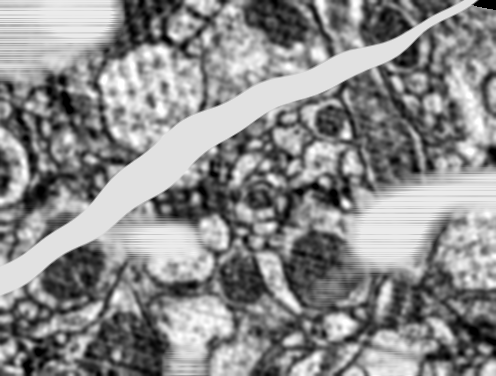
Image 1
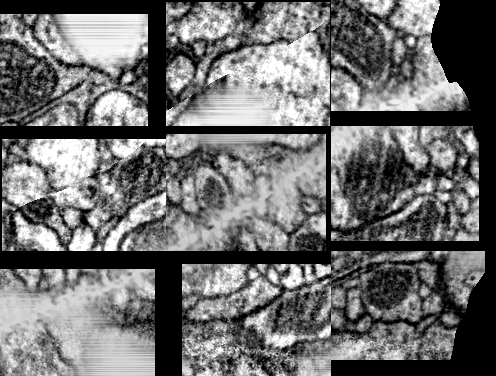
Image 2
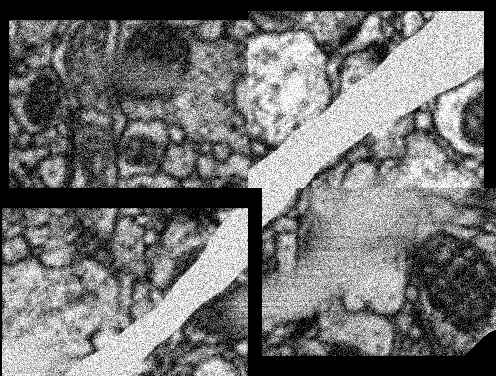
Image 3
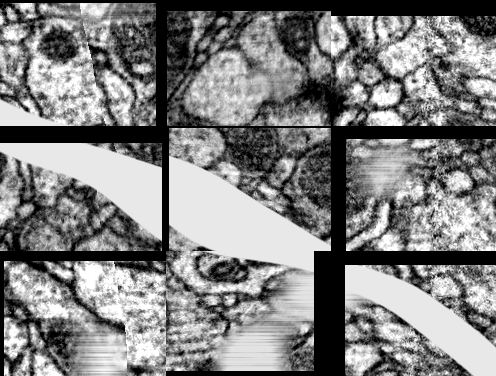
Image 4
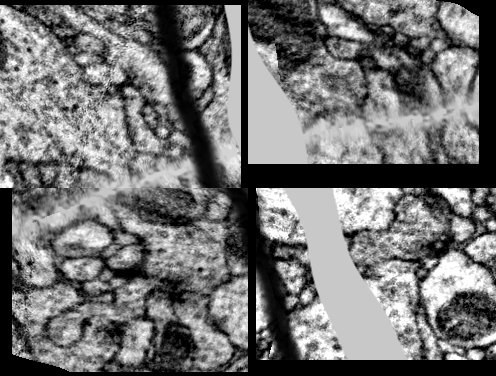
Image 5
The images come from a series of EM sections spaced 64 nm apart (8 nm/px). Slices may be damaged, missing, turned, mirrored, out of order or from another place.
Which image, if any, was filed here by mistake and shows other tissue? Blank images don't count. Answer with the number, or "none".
none

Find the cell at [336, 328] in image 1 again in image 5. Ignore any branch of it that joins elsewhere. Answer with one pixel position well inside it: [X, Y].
[85, 240]

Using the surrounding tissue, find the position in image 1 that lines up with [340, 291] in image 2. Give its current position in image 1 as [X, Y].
[403, 93]

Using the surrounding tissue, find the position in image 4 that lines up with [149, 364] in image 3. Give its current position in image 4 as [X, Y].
[438, 176]

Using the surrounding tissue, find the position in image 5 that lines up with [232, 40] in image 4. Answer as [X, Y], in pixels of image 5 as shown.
[239, 352]

